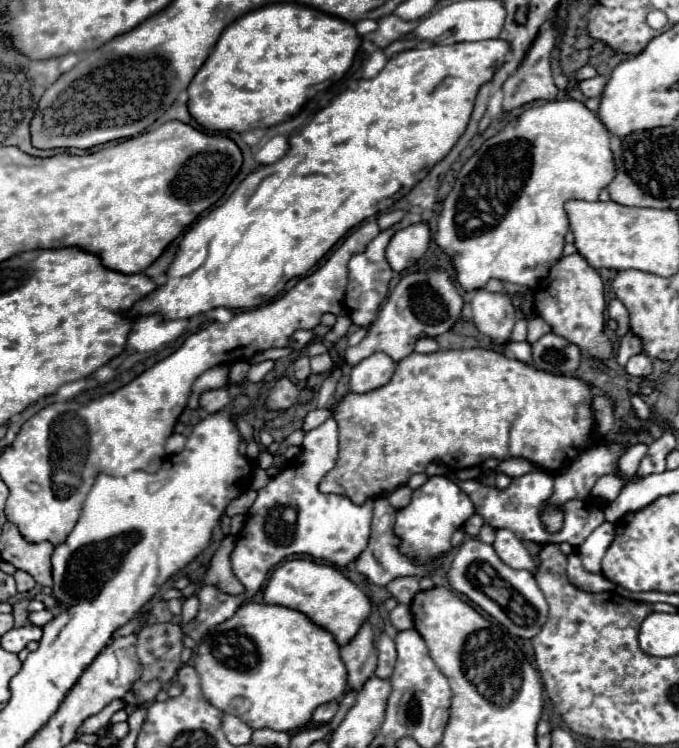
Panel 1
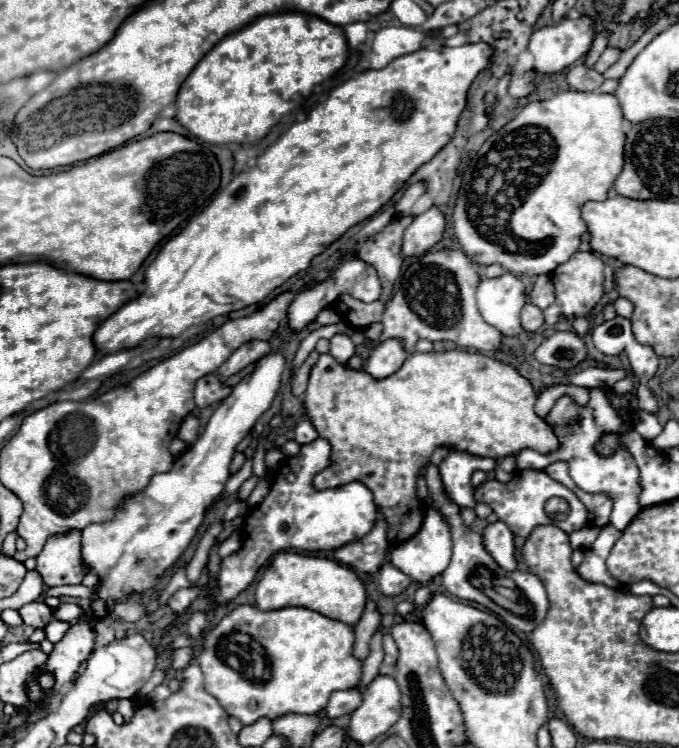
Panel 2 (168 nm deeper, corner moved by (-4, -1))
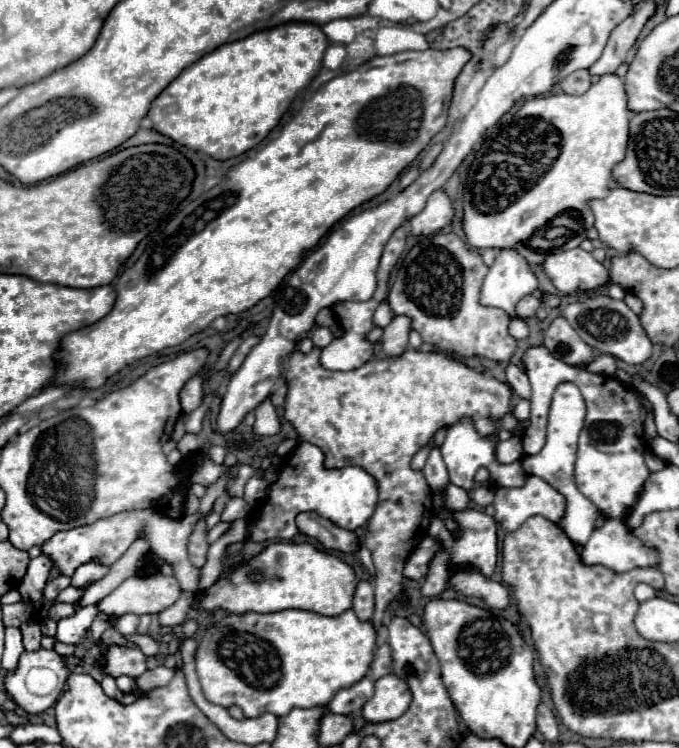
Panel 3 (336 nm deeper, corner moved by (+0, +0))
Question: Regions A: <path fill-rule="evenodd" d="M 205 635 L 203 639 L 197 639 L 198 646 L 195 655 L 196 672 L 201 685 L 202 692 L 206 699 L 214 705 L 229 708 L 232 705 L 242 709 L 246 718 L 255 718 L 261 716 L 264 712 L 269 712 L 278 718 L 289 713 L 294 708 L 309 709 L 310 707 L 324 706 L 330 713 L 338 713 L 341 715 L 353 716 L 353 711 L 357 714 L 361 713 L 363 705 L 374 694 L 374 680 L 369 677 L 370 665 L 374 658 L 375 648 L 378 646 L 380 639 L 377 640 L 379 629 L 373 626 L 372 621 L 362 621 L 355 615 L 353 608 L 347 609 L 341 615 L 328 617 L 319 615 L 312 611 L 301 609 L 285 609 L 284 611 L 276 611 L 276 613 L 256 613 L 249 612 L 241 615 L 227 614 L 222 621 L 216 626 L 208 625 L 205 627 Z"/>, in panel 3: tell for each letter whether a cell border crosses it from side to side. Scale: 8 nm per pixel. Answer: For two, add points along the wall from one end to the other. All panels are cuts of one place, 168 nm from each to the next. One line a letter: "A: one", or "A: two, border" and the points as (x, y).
A: two, border (368, 675), (366, 674), (346, 688), (341, 688), (326, 706)

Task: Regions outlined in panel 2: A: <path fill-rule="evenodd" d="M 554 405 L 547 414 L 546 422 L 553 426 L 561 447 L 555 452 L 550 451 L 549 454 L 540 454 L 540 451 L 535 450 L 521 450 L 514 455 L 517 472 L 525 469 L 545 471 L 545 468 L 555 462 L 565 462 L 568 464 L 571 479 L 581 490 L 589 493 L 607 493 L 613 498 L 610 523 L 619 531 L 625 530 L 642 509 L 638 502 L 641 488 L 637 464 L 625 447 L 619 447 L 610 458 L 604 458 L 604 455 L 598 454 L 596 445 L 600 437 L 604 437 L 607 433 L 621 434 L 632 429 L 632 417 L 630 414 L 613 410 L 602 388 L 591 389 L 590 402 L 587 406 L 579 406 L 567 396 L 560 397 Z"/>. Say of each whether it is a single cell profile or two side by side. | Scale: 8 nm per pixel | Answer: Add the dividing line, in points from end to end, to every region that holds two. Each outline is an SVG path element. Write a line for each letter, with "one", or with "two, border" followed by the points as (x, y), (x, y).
A: one

